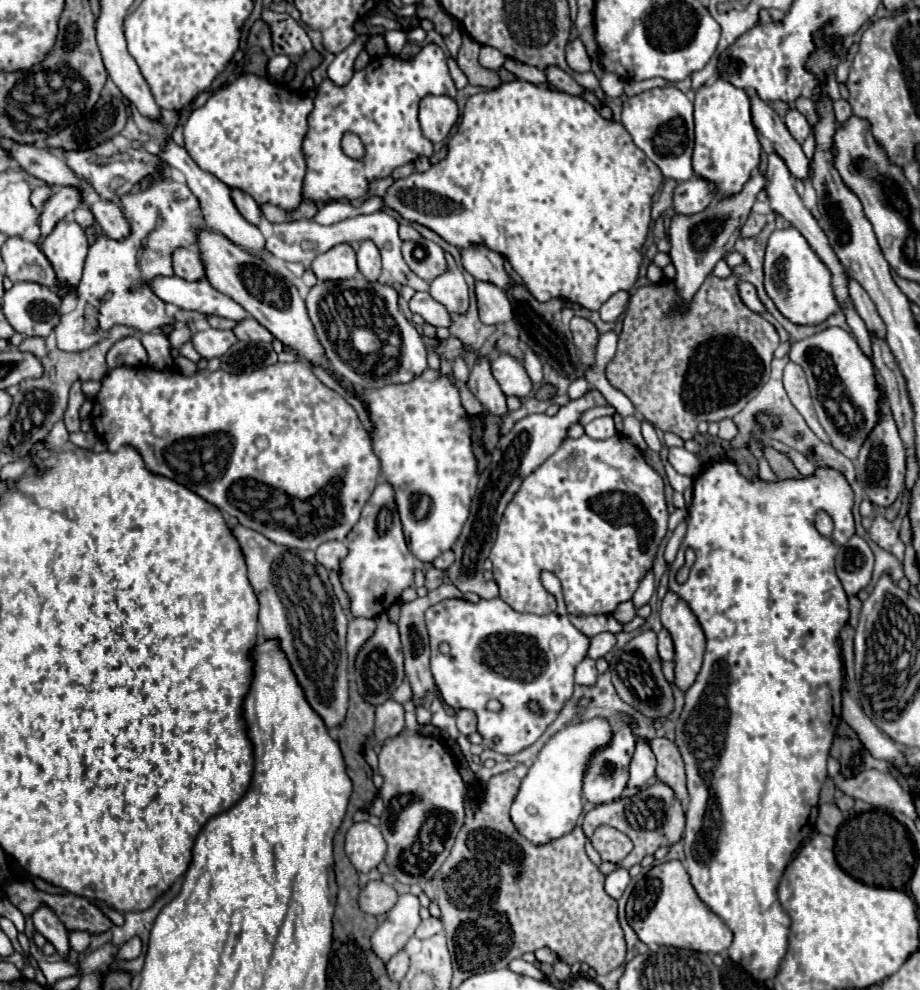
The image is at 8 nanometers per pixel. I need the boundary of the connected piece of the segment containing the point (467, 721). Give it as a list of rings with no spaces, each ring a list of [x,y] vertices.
[[[458,710],[456,712],[456,720],[458,720],[458,730],[464,736],[476,732],[476,714],[472,710]]]

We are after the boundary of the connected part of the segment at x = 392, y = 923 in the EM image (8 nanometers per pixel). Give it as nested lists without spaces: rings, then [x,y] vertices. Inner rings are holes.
[[[402,894],[398,904],[388,912],[388,918],[372,934],[372,950],[388,962],[414,936],[420,924],[420,900],[414,894]]]

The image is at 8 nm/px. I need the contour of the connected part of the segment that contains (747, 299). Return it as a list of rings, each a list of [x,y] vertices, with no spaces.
[[[740,282],[740,298],[742,298],[742,302],[744,302],[750,310],[754,310],[754,312],[758,312],[758,314],[764,314],[764,312],[766,312],[764,304],[762,304],[760,298],[756,296],[756,288],[754,288],[750,282]]]

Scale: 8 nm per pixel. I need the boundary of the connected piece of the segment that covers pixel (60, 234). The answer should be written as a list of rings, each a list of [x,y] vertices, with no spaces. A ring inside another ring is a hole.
[[[60,220],[42,242],[42,252],[54,266],[58,280],[66,282],[66,286],[76,286],[80,282],[88,256],[88,242],[84,228],[78,222]]]

